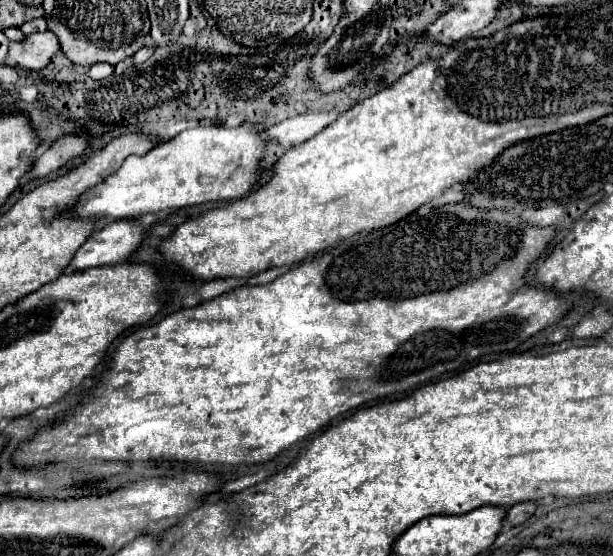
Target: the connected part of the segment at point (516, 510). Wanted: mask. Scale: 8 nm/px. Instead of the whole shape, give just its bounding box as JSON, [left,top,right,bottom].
[506,501,536,525]

